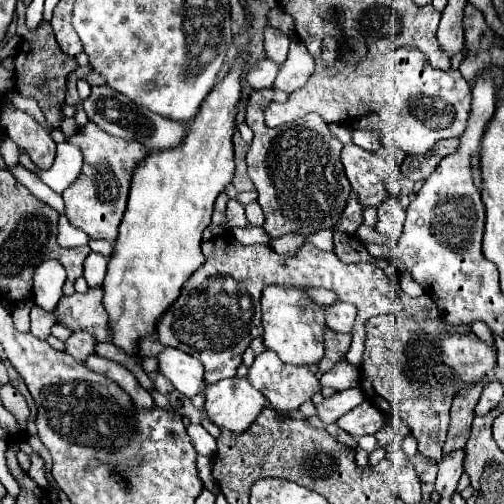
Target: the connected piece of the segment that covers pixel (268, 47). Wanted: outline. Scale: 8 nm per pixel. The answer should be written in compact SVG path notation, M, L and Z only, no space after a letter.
M267 26L265 28L265 52L269 60L283 64L289 54L289 36L273 26Z

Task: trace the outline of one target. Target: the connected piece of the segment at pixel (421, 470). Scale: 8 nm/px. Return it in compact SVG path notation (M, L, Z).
M415 454L413 466L415 466L415 472L421 478L421 482L435 484L435 478L437 478L437 464L435 462L427 462L427 458L423 458L421 454Z

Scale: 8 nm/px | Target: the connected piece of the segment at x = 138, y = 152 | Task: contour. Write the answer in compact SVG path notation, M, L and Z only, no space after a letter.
M87 122L81 134L71 136L73 142L83 152L83 170L81 176L63 192L65 200L65 216L73 228L83 230L93 240L109 240L115 244L117 226L123 218L127 196L129 196L129 178L133 174L139 158L147 154L145 146L137 140L115 138L103 130L99 130L93 122Z

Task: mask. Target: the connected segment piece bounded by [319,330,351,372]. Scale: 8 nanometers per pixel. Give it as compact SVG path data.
M327 330L327 352L319 362L321 372L329 372L337 362L341 362L349 350L351 336L349 334L335 334L333 330Z

